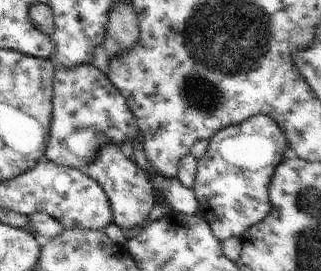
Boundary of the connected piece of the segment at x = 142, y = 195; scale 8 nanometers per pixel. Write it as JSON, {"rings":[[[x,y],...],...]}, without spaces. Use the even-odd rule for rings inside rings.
{"rings":[[[107,143],[99,149],[97,159],[91,165],[84,167],[83,172],[101,185],[104,193],[109,198],[113,210],[113,221],[123,228],[123,231],[133,230],[146,225],[149,213],[153,209],[157,198],[154,187],[151,185],[147,171],[140,169],[132,155],[124,148],[113,143]]]}

